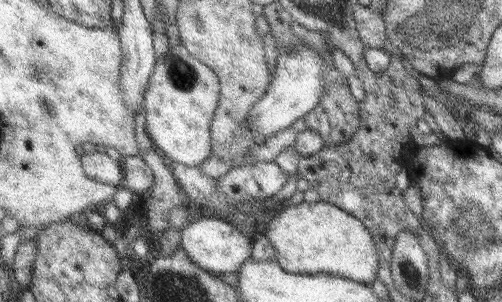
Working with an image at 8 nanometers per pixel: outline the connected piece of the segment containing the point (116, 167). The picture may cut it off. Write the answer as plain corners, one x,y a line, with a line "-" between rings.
86,152
82,158
83,168
89,178
115,186
124,179
122,162
112,159
106,152

